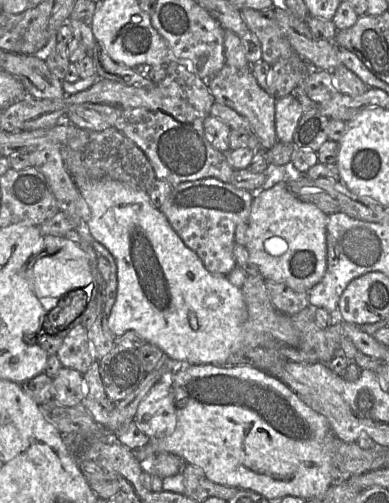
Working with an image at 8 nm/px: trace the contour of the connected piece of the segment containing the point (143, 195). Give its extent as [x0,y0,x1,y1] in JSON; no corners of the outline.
[79,179,248,365]

